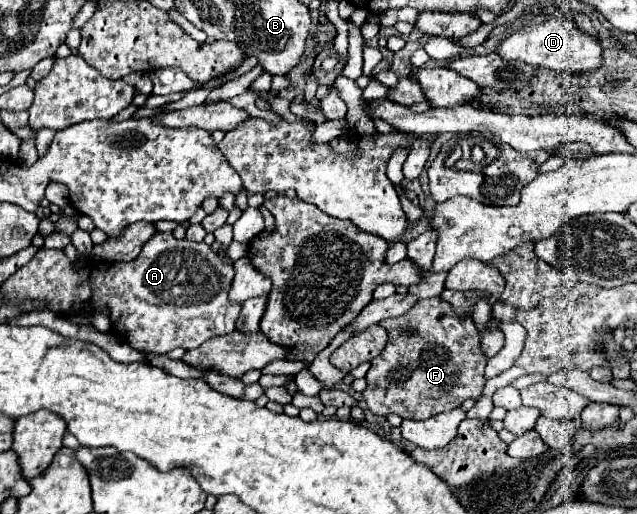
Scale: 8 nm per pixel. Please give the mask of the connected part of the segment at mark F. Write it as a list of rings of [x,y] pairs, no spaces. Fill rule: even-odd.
[[[427,298],[419,300],[407,314],[391,320],[379,322],[389,338],[385,350],[371,360],[371,368],[365,376],[367,388],[363,392],[363,398],[373,414],[387,416],[387,414],[399,414],[403,420],[427,420],[435,414],[453,410],[461,406],[467,398],[481,398],[483,386],[485,386],[485,356],[481,350],[479,330],[475,328],[471,318],[457,318],[453,314],[451,304],[447,304],[441,298]]]

